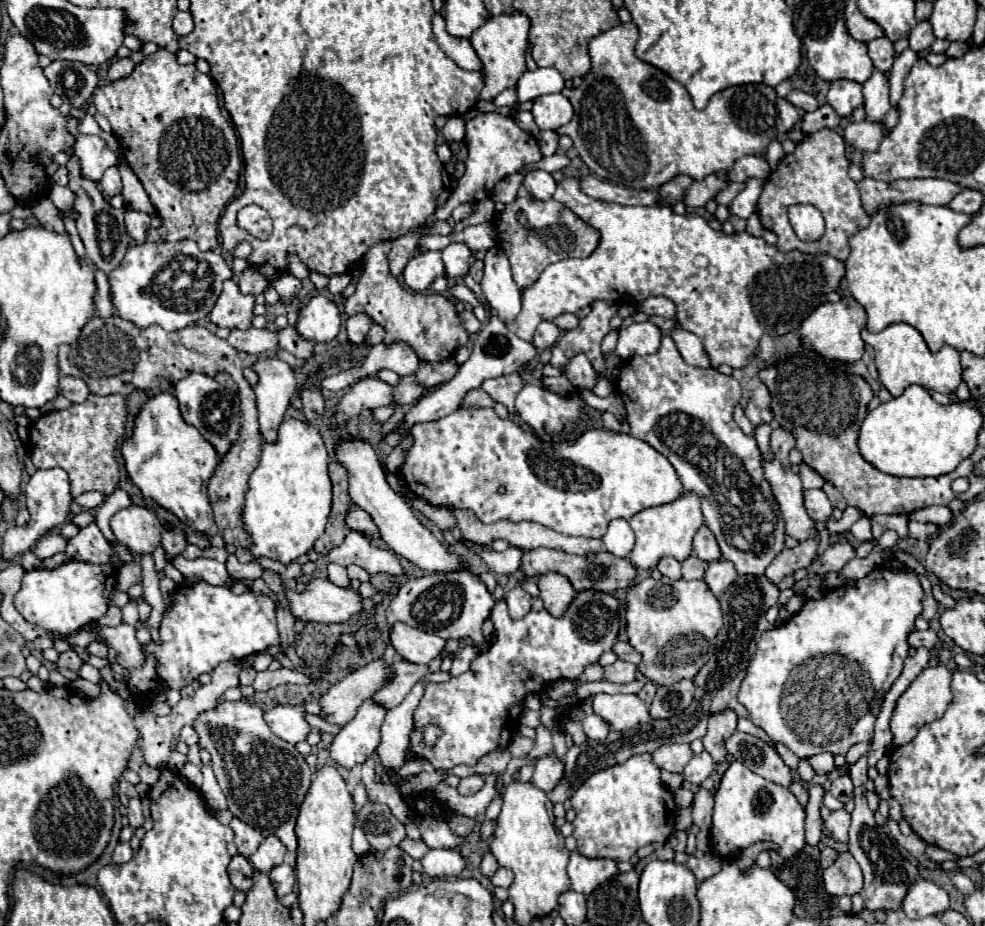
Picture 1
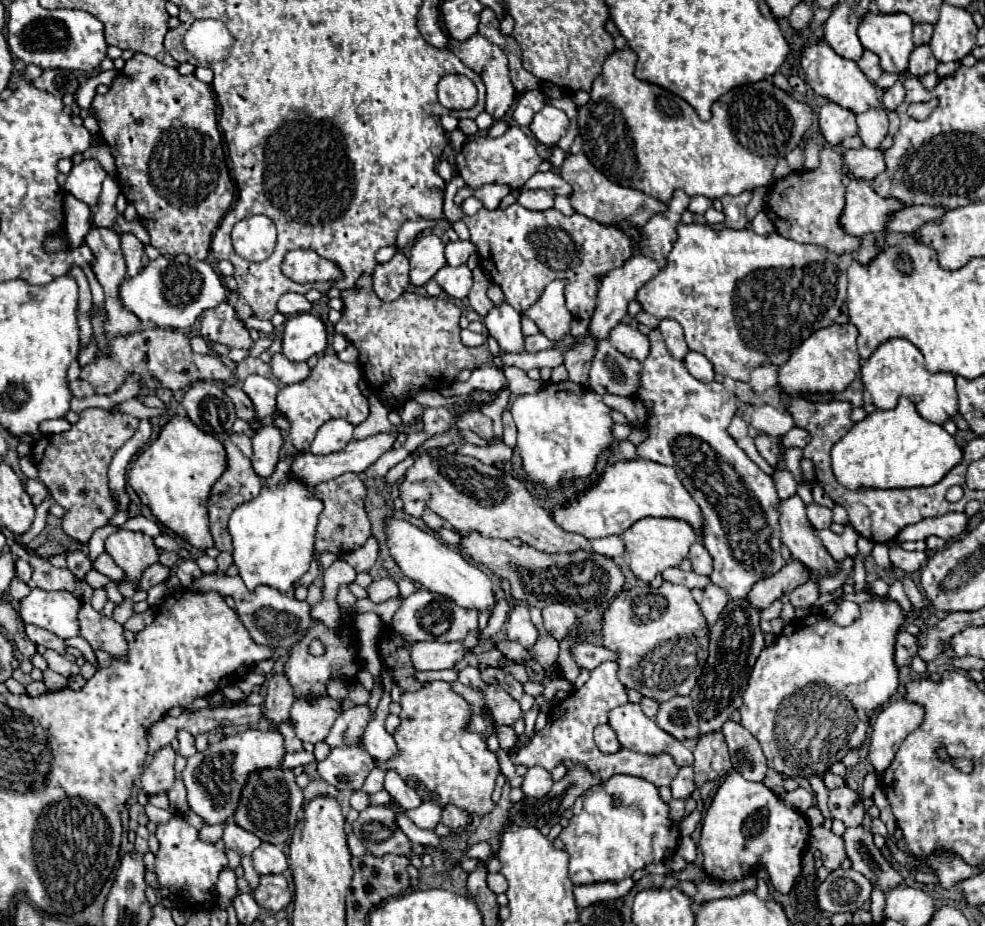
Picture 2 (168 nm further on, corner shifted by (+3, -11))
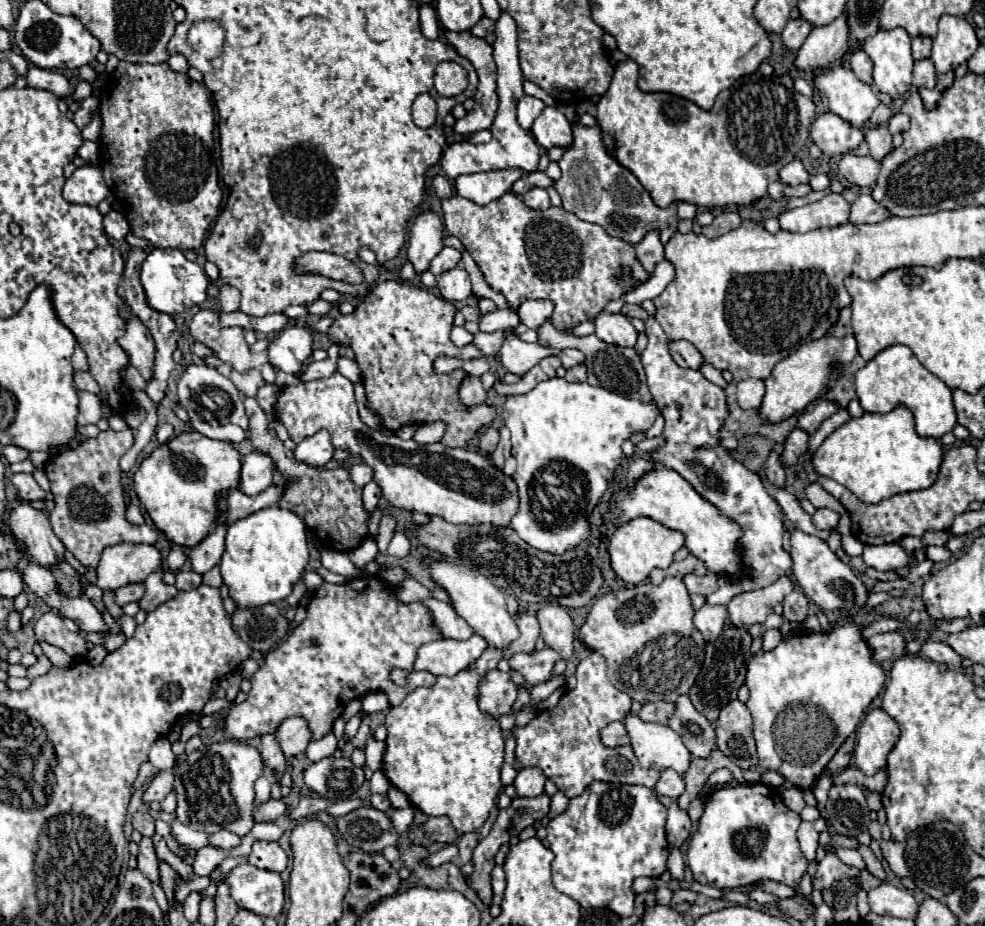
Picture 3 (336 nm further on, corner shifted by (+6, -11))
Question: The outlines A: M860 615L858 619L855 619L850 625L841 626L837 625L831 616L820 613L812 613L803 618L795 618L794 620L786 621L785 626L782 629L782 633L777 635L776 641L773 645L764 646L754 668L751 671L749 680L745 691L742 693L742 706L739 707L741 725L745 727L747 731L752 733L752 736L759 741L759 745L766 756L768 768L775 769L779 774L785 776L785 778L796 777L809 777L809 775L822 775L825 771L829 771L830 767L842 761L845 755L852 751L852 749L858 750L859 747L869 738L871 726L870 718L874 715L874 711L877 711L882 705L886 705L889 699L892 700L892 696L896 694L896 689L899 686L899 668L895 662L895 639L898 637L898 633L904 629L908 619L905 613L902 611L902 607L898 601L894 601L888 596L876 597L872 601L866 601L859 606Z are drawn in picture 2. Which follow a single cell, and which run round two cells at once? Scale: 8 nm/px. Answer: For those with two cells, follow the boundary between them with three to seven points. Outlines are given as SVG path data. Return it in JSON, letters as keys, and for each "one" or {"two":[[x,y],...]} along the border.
{"A":"one"}

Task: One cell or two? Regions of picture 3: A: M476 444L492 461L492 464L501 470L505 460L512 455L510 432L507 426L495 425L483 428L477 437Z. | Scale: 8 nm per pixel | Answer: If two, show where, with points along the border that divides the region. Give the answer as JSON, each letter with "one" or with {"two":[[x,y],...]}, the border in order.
{"A":{"two":[[498,427],[499,438],[496,447],[489,457]]}}

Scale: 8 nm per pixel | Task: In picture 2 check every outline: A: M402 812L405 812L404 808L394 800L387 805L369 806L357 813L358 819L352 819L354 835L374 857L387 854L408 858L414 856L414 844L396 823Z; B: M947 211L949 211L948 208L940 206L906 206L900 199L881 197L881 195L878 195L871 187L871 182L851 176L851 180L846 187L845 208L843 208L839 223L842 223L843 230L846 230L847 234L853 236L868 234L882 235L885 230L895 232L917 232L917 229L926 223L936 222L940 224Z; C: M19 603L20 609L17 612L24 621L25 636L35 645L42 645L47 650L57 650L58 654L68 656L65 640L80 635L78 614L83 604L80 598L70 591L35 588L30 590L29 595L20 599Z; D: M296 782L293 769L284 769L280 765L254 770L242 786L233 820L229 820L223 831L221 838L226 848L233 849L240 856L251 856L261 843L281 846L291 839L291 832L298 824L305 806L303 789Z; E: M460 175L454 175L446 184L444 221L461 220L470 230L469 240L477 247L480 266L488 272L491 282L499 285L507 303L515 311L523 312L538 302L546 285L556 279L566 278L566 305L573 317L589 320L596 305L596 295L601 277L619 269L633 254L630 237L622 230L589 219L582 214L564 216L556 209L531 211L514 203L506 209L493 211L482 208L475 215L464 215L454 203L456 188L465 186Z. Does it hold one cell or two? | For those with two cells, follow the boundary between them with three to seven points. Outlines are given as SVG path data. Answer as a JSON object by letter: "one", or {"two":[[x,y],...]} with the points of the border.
{"A":"one","B":{"two":[[906,207],[903,207],[886,224],[887,229]]},"C":{"two":[[25,624],[36,624],[64,640]]},"D":{"two":[[232,821],[255,834],[263,842]]},"E":"one"}

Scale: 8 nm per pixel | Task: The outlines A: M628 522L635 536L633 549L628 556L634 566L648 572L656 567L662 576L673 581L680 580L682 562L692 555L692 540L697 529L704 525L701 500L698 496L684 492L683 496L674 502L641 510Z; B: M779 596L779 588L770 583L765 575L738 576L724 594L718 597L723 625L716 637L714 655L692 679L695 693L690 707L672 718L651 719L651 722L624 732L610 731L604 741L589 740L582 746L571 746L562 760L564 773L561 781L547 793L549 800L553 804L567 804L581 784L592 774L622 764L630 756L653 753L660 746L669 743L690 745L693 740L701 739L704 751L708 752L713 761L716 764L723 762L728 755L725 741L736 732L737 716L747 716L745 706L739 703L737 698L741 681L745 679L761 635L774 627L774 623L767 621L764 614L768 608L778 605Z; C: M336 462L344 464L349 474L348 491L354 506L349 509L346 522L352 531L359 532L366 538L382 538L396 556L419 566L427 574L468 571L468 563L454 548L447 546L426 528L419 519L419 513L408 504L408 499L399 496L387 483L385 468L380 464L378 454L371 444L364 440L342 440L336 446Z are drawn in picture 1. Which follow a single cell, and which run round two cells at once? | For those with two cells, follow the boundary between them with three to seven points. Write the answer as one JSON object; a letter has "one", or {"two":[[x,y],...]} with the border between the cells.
{"A":{"two":[[681,562],[675,557],[667,556],[663,557],[656,567]]},"B":{"two":[[737,715],[732,710],[720,711],[712,715],[707,721],[707,727],[701,739]]},"C":{"two":[[354,505],[360,507],[370,517],[380,536]]}}

